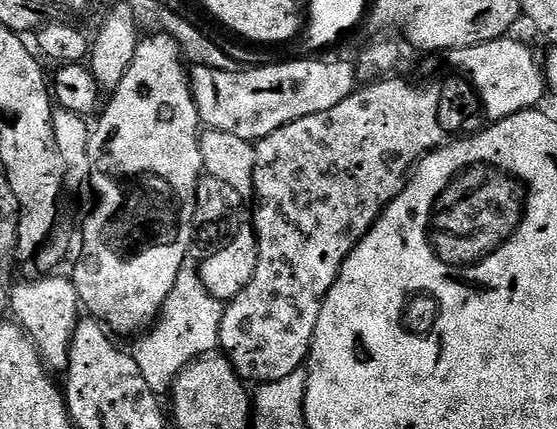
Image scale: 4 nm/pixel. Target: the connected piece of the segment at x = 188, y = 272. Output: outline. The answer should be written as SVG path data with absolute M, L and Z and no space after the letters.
M192 266L181 268L179 278L175 278L175 286L171 286L171 292L162 304L160 315L141 337L146 336L131 348L131 355L135 358L139 371L153 392L168 393L173 379L192 360L218 351L224 313L225 304L217 300L215 294L207 290L207 286L203 286L200 271Z

